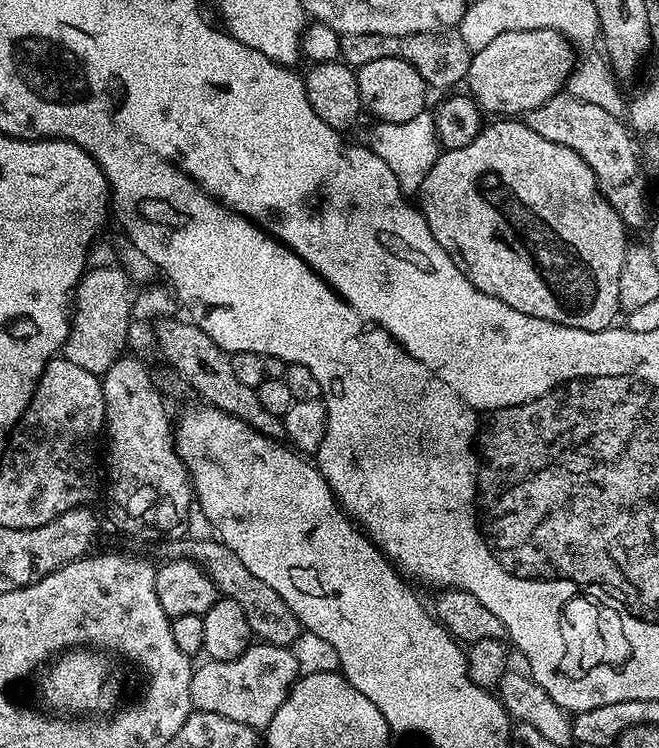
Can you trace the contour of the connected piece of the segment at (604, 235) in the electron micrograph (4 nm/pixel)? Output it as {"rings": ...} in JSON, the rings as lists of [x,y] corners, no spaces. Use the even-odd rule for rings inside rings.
{"rings":[[[496,118],[485,123],[480,133],[461,148],[449,148],[441,151],[440,157],[430,166],[430,174],[422,182],[418,193],[418,207],[430,226],[430,234],[438,238],[438,246],[450,254],[450,258],[466,274],[468,281],[482,294],[490,294],[490,298],[498,298],[498,302],[506,302],[510,310],[518,310],[518,314],[526,314],[530,318],[542,318],[546,322],[561,324],[567,328],[577,328],[587,332],[601,332],[617,323],[616,316],[620,312],[618,302],[618,278],[622,274],[622,261],[626,258],[626,250],[630,243],[629,229],[624,227],[622,218],[606,202],[600,192],[598,182],[594,178],[594,170],[574,150],[566,146],[558,146],[558,142],[550,142],[542,138],[542,134],[534,134],[530,126],[520,118]]]}

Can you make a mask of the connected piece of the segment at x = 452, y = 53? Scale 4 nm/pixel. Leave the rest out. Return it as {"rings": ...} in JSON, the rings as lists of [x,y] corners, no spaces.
{"rings":[[[459,31],[419,32],[405,36],[390,34],[343,34],[340,36],[339,59],[355,70],[366,66],[366,62],[378,62],[378,58],[394,58],[400,56],[402,62],[410,62],[418,74],[422,74],[425,85],[429,89],[452,88],[468,75],[468,67],[474,53],[462,42]]]}

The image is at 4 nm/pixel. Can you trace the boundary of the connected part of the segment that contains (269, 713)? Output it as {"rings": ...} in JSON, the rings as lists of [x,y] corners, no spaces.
{"rings":[[[263,642],[253,643],[238,658],[233,660],[208,660],[192,673],[190,682],[190,698],[193,709],[197,712],[222,714],[222,718],[230,718],[234,722],[242,722],[257,730],[267,729],[268,723],[278,714],[278,706],[286,702],[289,690],[301,675],[298,662],[294,658],[291,647],[279,648]]]}

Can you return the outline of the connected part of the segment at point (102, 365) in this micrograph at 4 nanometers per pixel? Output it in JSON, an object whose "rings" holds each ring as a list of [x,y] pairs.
{"rings":[[[119,266],[113,268],[89,267],[76,286],[76,291],[70,300],[70,331],[64,339],[62,354],[70,362],[82,366],[82,370],[90,370],[90,374],[103,377],[114,362],[125,355],[128,348],[128,327],[132,318],[132,302],[134,299],[134,285],[128,273]]]}

